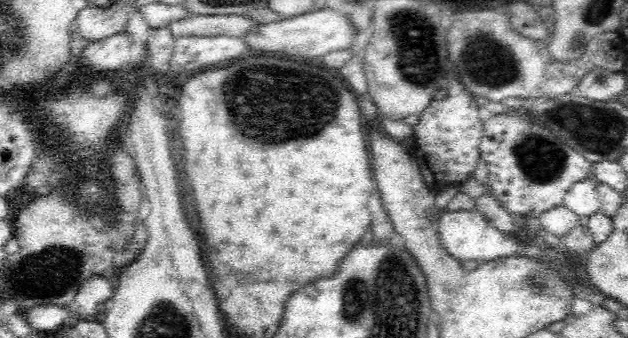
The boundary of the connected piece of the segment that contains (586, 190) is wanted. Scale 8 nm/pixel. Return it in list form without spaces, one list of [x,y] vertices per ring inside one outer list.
[[[588,179],[575,182],[564,196],[564,205],[577,216],[593,216],[601,208],[596,181]]]

